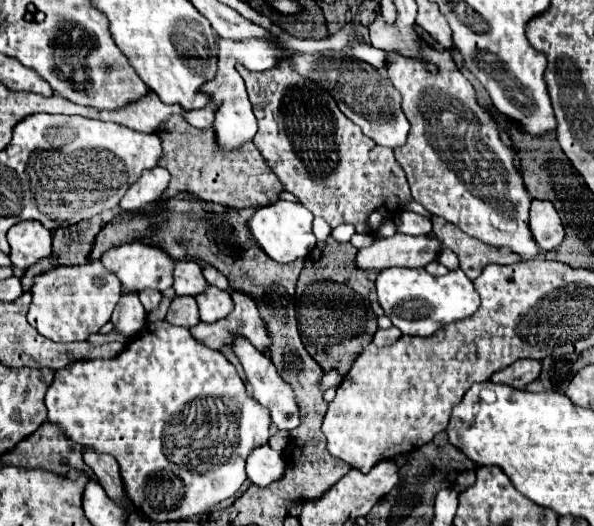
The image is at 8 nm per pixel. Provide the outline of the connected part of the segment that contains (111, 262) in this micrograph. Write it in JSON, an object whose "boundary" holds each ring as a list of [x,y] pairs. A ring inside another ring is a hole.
{"boundary":[[[125,243],[125,245],[113,247],[101,257],[101,263],[107,271],[117,275],[117,279],[121,281],[121,285],[127,293],[139,293],[143,289],[165,291],[173,285],[173,279],[171,279],[173,259],[169,255],[165,255],[165,251],[159,251],[159,249],[143,245],[143,243]]]}

